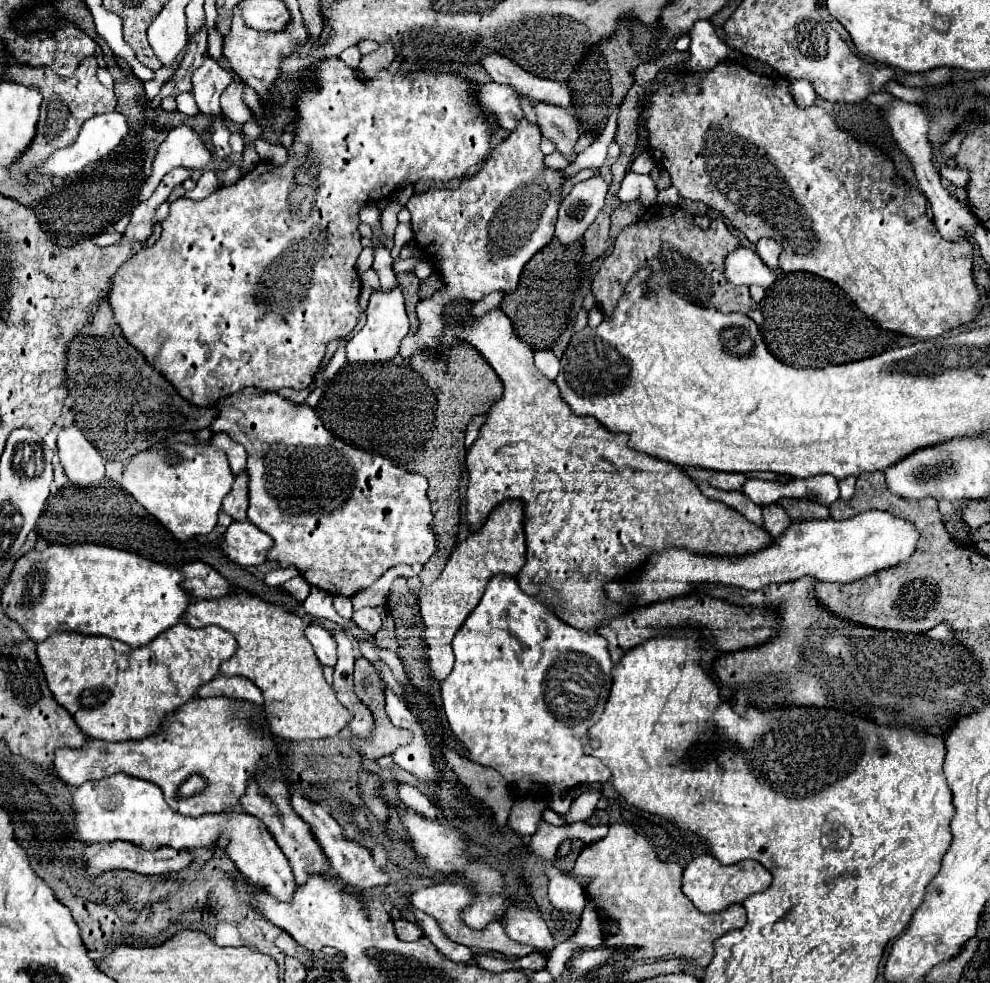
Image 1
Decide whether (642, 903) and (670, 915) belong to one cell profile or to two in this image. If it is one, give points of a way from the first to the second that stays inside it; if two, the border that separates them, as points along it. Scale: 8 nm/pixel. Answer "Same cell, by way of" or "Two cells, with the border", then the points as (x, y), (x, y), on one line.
Same cell, by way of (660, 916)

